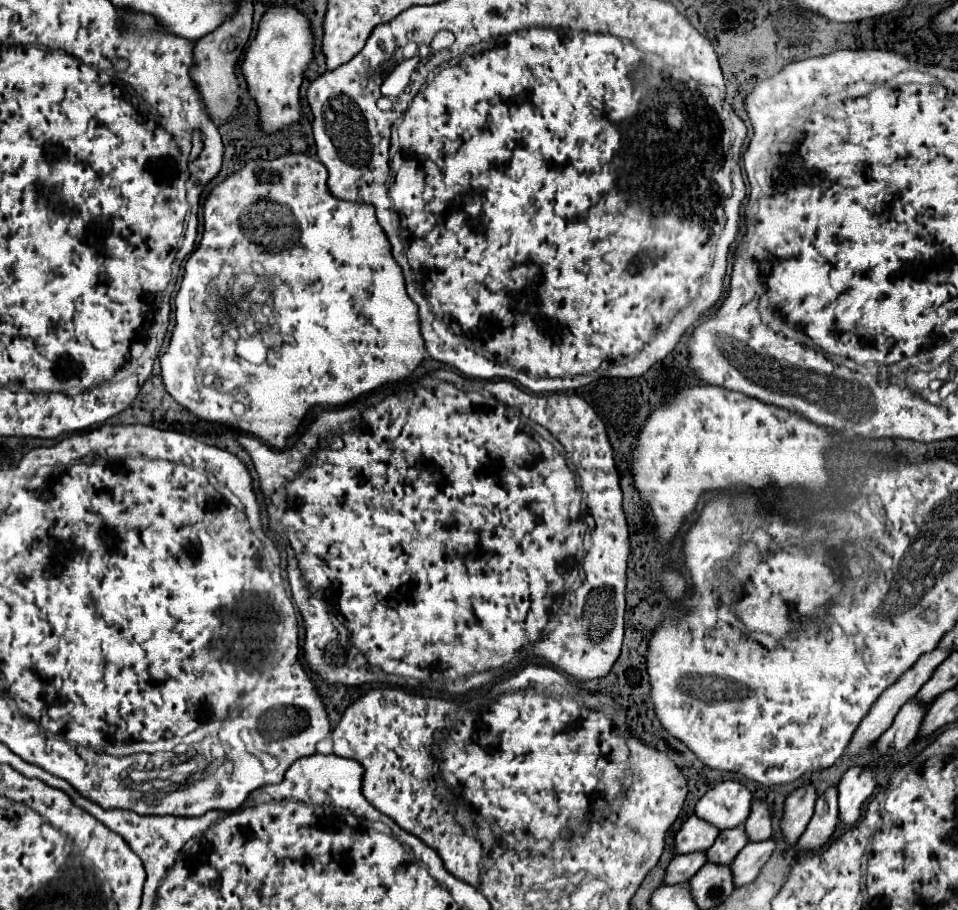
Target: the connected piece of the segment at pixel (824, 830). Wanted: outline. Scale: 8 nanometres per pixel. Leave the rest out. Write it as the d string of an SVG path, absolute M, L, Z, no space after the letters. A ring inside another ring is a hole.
M832 786L816 800L814 816L812 816L806 832L800 836L798 848L800 850L822 848L834 834L836 824L838 824L838 790Z

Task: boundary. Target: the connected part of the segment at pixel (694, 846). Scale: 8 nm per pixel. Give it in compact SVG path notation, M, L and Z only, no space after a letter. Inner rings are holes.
M690 816L682 828L678 830L676 838L674 838L674 848L676 854L688 854L688 852L706 852L716 836L720 834L720 830L696 816Z

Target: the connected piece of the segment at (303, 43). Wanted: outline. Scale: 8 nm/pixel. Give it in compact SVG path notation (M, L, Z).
M270 6L262 16L256 38L250 42L242 62L242 74L248 84L248 94L258 108L258 128L264 134L278 132L302 118L298 92L312 58L314 32L310 20L294 6Z

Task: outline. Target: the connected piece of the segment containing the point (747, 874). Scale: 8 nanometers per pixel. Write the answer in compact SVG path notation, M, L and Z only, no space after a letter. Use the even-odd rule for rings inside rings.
M772 840L746 844L746 848L730 864L732 880L734 880L736 888L740 888L744 884L750 884L758 876L760 868L768 862L772 852L774 852L774 842Z

